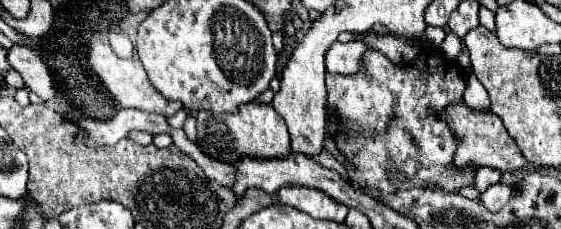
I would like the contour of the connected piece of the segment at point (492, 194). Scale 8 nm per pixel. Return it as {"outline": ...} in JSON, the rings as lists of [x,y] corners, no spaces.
{"outline":[[[491,185],[483,195],[481,195],[481,203],[489,209],[489,211],[499,211],[505,203],[507,203],[507,199],[509,199],[509,195],[511,195],[511,187],[507,187],[507,185]]]}

